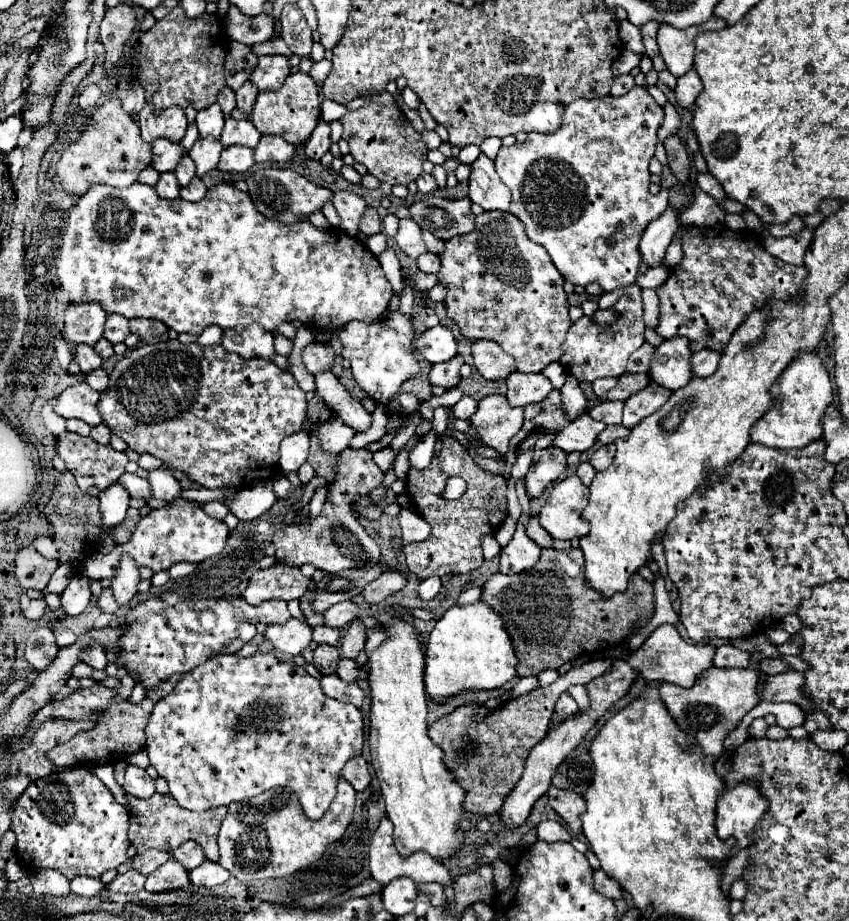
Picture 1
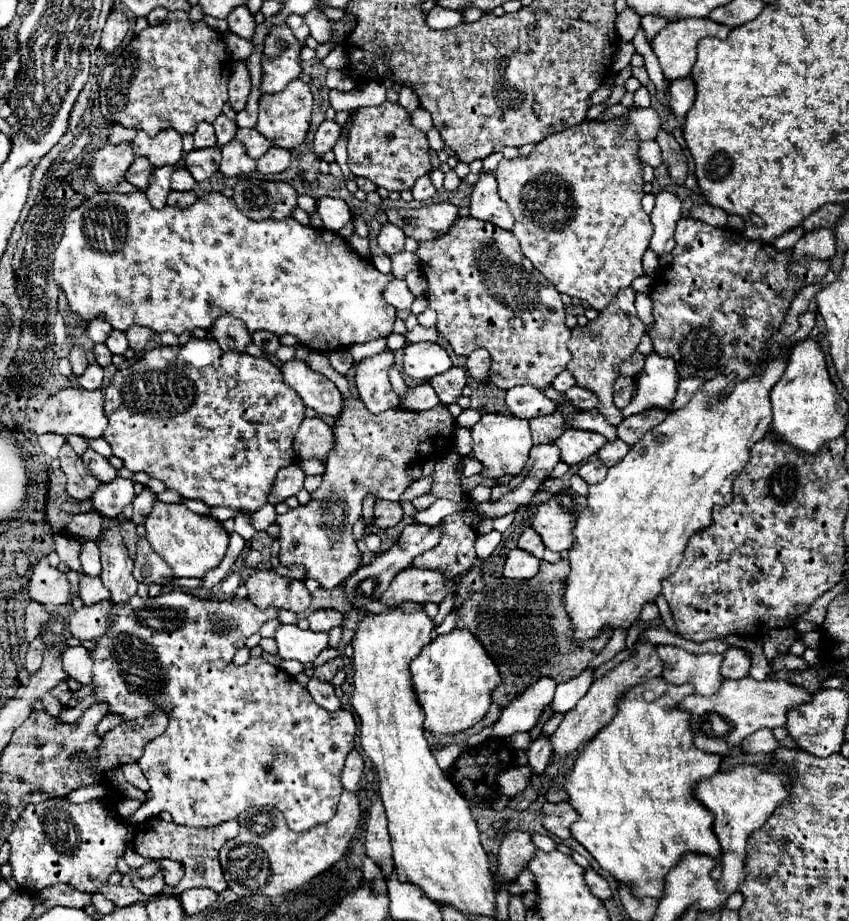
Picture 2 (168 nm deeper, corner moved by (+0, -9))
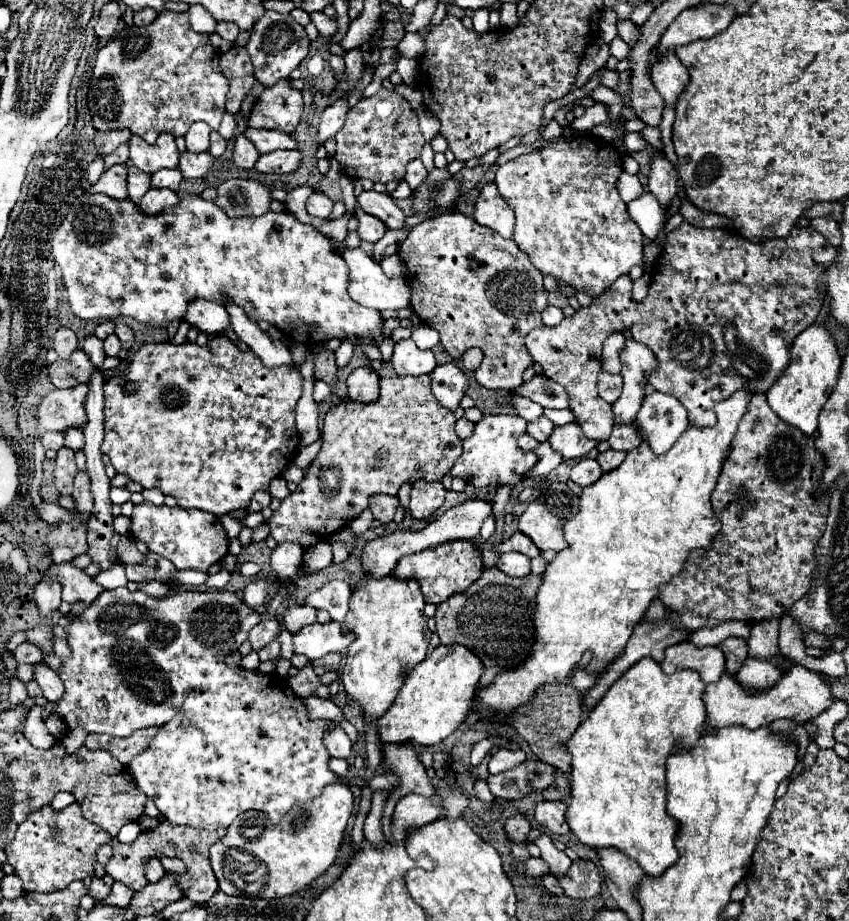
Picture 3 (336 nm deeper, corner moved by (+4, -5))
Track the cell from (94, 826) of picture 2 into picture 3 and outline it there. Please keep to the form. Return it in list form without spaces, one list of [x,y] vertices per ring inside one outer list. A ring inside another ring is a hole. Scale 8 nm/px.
[[[75,802],[65,810],[43,806],[33,812],[17,830],[13,842],[5,846],[7,862],[23,880],[25,892],[55,892],[67,888],[75,880],[95,876],[97,850],[111,842],[111,834],[83,818],[81,806]]]

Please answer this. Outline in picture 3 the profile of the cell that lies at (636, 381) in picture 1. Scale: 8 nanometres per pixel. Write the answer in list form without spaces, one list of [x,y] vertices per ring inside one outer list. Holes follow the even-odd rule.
[[[609,372],[599,374],[599,396],[609,404],[613,404],[619,398],[621,386],[623,386],[623,380],[619,374],[609,374]]]

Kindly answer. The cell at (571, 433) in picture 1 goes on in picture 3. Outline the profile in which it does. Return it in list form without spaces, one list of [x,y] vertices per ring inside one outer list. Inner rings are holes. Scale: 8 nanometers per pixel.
[[[567,424],[567,426],[557,426],[549,438],[549,444],[553,450],[557,450],[563,460],[573,460],[585,456],[589,450],[597,448],[597,440],[591,440],[583,434],[579,424]]]

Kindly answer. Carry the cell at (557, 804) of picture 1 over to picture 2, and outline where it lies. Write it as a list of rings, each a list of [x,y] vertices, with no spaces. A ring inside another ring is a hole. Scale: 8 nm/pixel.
[[[545,802],[541,808],[541,824],[557,838],[567,840],[571,836],[569,826],[571,822],[577,820],[577,812],[571,808],[571,804],[567,802],[559,802],[559,804],[551,804]]]

